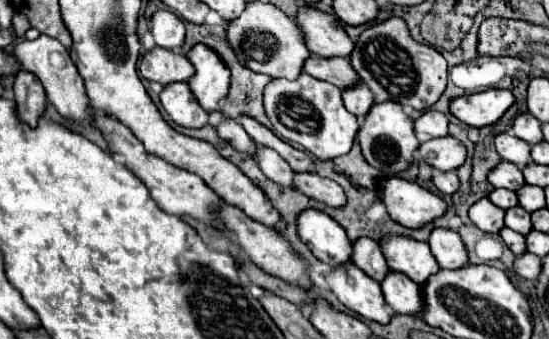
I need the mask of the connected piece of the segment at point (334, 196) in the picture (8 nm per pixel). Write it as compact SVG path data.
M309 171L295 173L293 185L301 193L305 193L305 195L317 199L317 201L323 201L323 203L327 203L331 207L341 207L347 201L343 189L333 179L319 177L317 173L309 173Z

